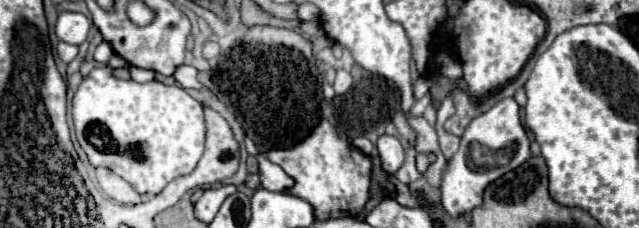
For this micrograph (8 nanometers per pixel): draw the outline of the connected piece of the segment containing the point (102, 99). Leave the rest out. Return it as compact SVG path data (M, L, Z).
M111 67L93 69L79 85L73 97L73 127L81 149L93 167L107 167L123 177L131 187L145 193L161 193L167 183L179 175L187 175L197 167L205 145L203 107L179 85L163 85L159 81L135 83L111 75Z

